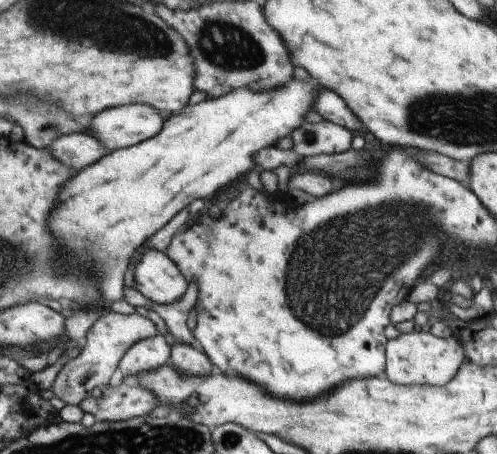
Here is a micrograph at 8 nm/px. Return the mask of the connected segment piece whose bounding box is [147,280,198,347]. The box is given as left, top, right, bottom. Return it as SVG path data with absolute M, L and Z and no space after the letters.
M192 280L187 286L186 294L178 302L172 302L172 304L156 304L156 302L148 300L147 305L160 314L168 332L174 336L174 340L184 342L184 344L188 342L190 346L196 345L198 347L193 331L188 329L186 325L190 310L195 306L197 298L198 284Z

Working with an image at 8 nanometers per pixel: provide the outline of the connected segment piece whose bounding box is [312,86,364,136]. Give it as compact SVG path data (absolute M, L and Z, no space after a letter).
M318 86L318 96L314 100L312 110L317 111L325 120L340 124L348 130L352 128L354 130L352 134L360 132L364 136L364 126L358 122L354 112L340 100L340 96L336 92L330 92L330 90L324 90L324 88L320 90L320 86Z

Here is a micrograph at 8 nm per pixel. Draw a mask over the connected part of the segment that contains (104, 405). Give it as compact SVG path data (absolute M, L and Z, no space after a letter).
M114 382L104 387L100 398L86 397L79 406L84 414L92 414L98 422L116 422L148 417L158 407L158 398L135 382Z

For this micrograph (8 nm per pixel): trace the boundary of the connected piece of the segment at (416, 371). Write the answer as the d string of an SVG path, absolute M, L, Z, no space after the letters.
M431 331L400 333L397 338L388 339L385 349L385 374L389 381L398 384L445 384L449 383L462 363L466 352L462 342L453 337L438 338Z

